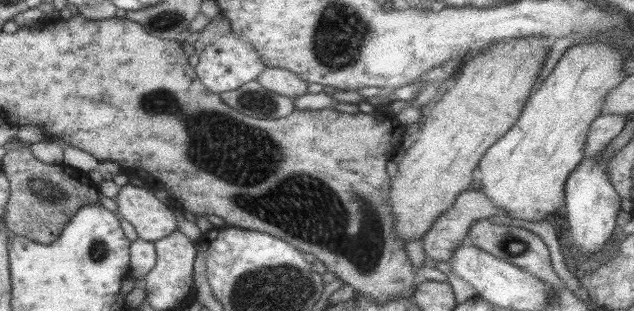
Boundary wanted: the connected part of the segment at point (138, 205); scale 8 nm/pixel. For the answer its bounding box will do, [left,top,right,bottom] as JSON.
[116,184,177,241]

